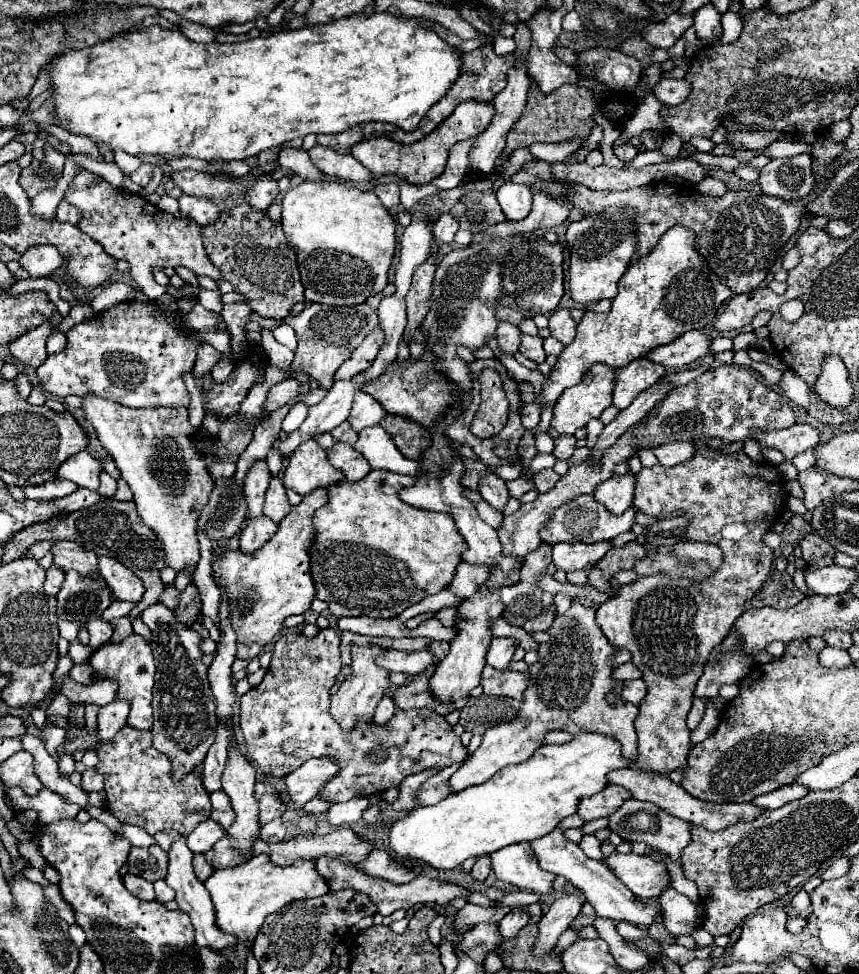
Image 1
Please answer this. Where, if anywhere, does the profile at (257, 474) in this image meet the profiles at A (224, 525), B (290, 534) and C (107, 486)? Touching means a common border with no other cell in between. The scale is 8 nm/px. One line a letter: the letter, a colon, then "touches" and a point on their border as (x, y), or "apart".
A: touches (245, 499)
B: apart
C: apart

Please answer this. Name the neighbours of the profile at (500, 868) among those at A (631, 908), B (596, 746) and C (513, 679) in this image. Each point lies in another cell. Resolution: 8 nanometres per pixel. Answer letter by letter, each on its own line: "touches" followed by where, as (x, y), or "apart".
A: touches (538, 861)
B: touches (508, 844)
C: apart

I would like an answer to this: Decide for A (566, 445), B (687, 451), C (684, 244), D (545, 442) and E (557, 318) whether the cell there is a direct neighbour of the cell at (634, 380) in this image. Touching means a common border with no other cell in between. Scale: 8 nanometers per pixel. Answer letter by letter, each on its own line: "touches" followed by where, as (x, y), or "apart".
A: apart
B: apart
C: touches (630, 362)
D: apart
E: apart

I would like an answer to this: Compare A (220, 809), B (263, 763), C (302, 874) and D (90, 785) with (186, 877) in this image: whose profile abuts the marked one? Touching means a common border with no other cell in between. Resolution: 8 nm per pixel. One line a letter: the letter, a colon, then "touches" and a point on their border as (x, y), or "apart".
A: apart
B: apart
C: touches (215, 914)
D: apart

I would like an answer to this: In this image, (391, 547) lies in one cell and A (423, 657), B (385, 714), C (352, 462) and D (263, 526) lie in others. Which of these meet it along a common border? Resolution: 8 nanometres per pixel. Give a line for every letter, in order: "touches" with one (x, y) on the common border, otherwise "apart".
A: apart
B: apart
C: touches (358, 480)
D: apart

